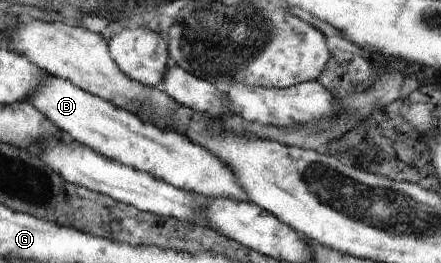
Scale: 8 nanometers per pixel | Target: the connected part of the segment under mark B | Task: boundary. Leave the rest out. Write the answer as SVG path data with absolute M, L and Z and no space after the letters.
M43 75L28 101L61 133L113 161L153 174L178 189L190 190L201 197L250 201L250 195L238 181L235 171L221 157L215 157L215 153L185 135L151 125L113 102L79 89L66 78Z

